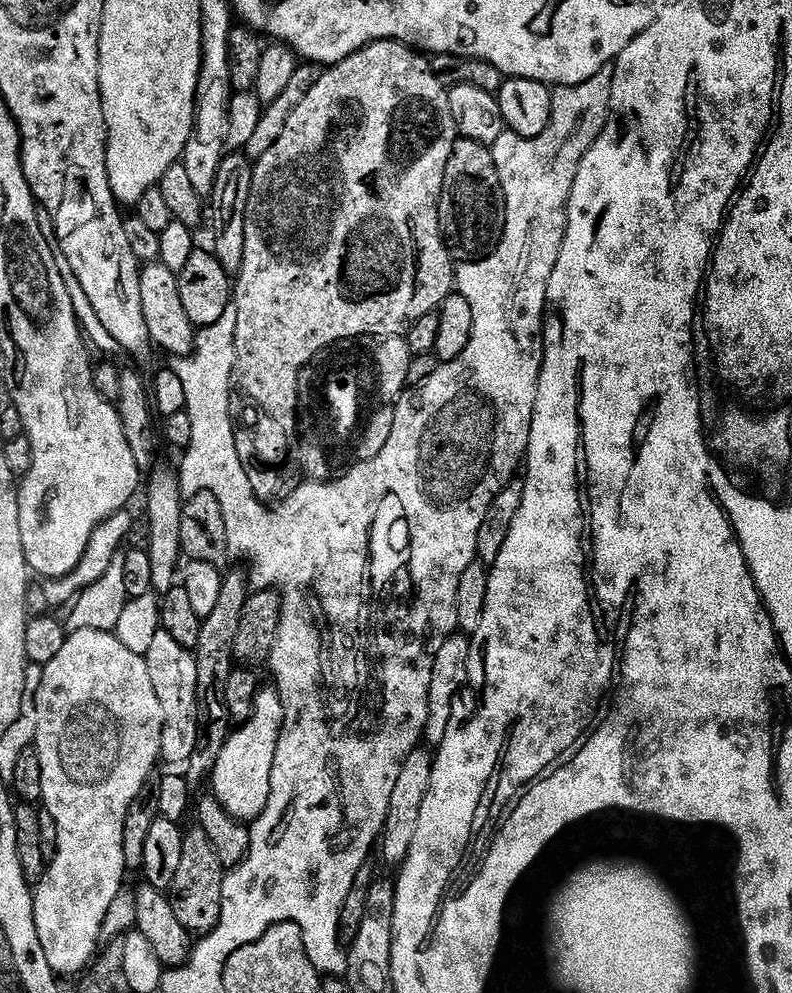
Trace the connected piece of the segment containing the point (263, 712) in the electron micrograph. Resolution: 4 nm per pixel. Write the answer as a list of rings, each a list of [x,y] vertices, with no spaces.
[[[261,687],[252,704],[252,713],[240,728],[229,735],[222,754],[210,777],[211,795],[216,797],[228,816],[241,822],[257,820],[270,802],[270,778],[274,770],[274,754],[278,750],[280,730],[284,726],[284,707],[275,687]]]

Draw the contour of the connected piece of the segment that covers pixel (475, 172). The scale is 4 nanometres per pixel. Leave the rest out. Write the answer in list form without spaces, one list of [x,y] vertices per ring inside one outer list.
[[[457,139],[452,147],[450,162],[446,162],[438,214],[444,244],[457,261],[481,259],[500,243],[503,238],[504,196],[489,145]]]

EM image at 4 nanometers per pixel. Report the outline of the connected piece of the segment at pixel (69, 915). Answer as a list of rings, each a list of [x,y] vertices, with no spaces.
[[[78,630],[77,633],[68,637],[66,646],[62,646],[62,651],[54,657],[54,662],[43,665],[44,673],[42,678],[35,685],[35,701],[37,708],[37,734],[34,747],[41,760],[41,786],[42,786],[42,808],[52,815],[52,820],[56,823],[56,857],[51,857],[50,863],[45,867],[44,876],[40,883],[35,885],[32,901],[34,902],[34,922],[38,926],[38,942],[40,952],[46,954],[46,962],[50,962],[53,972],[57,977],[75,977],[83,973],[92,962],[97,953],[96,942],[101,941],[100,931],[102,922],[106,918],[106,910],[110,910],[110,902],[118,898],[120,889],[125,887],[126,869],[122,858],[122,830],[126,822],[126,810],[130,810],[130,802],[138,798],[138,794],[144,789],[144,785],[149,783],[152,767],[156,760],[161,759],[160,743],[162,742],[162,726],[164,725],[164,711],[158,702],[158,694],[154,694],[154,684],[150,682],[150,670],[145,657],[134,654],[134,650],[126,650],[122,642],[112,632],[102,630]]]

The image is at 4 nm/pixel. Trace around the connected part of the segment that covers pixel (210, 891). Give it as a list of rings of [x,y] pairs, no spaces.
[[[192,826],[184,832],[182,846],[182,863],[178,866],[178,874],[174,874],[174,882],[170,889],[170,899],[174,906],[174,915],[178,922],[186,926],[193,937],[199,938],[218,926],[222,918],[222,886],[226,869],[218,862],[218,854],[214,854],[214,846],[210,846],[210,838],[206,838],[206,830]]]

